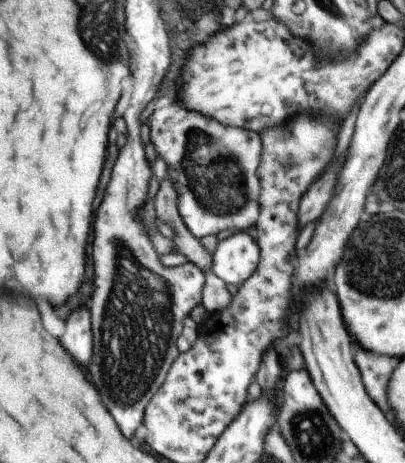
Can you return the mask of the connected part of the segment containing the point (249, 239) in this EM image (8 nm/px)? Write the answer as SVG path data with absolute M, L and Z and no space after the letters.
M239 231L217 244L213 256L213 272L227 284L240 287L257 272L260 254L258 239L246 231Z

